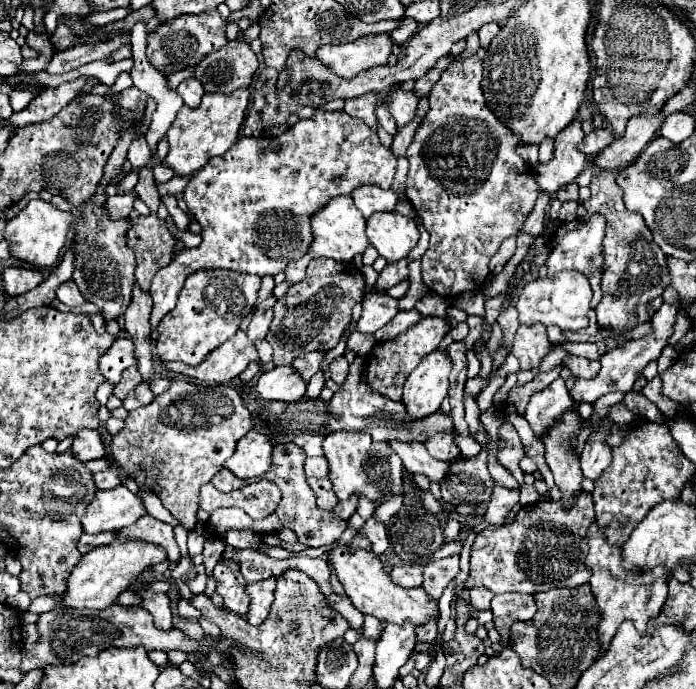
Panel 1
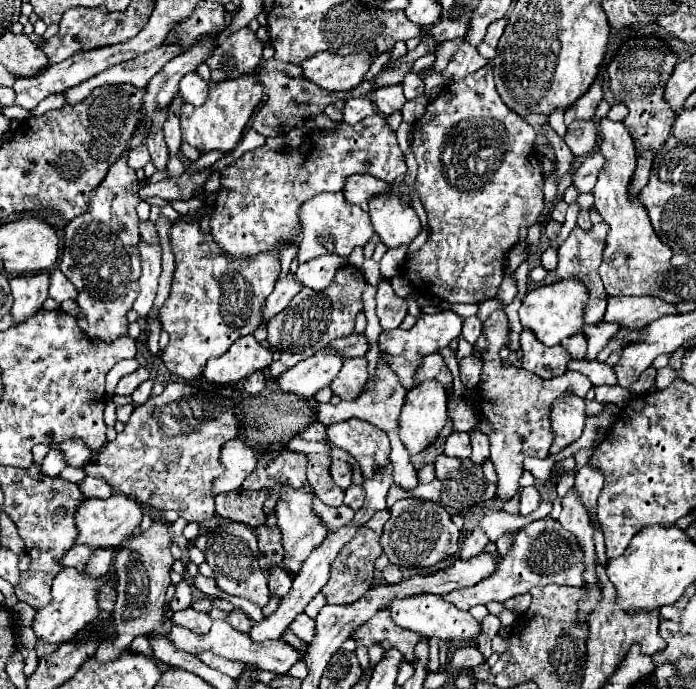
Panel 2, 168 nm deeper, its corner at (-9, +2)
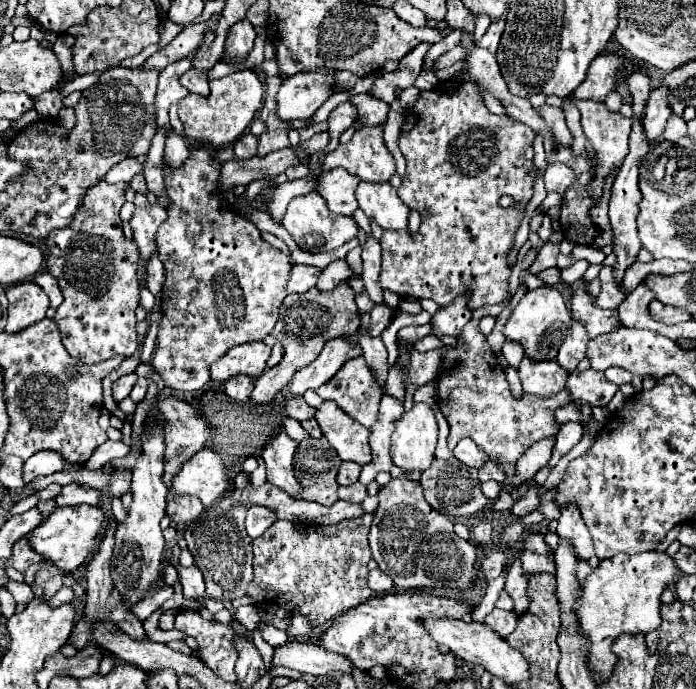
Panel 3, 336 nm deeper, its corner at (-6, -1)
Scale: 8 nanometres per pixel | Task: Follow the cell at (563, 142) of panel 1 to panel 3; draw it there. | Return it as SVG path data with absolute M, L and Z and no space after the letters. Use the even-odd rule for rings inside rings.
M604 53L594 59L588 69L586 81L572 93L574 99L590 99L590 101L604 101L606 95L614 89L620 73L618 67L622 65L622 57L614 53Z

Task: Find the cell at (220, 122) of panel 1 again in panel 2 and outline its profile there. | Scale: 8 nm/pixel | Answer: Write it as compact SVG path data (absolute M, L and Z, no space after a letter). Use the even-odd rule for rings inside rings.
M239 76L239 80L223 80L209 84L209 96L203 106L195 108L189 102L181 106L181 132L183 142L195 146L201 152L221 150L231 152L239 140L243 138L245 124L249 122L251 114L255 112L257 104L263 98L263 86L259 78L253 76Z

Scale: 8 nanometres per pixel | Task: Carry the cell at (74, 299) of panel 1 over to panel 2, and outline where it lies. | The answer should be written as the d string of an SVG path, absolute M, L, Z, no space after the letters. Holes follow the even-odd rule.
M55 268L51 274L51 284L49 284L49 296L57 302L63 302L63 300L73 300L77 296L77 290L73 288L73 284L69 280L65 280L63 272L59 268Z

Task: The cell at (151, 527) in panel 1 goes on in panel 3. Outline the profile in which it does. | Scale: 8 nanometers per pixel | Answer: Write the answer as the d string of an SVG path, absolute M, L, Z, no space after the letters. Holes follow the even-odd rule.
M63 586L53 597L48 601L51 607L58 607L64 603L71 603L74 599L72 587Z

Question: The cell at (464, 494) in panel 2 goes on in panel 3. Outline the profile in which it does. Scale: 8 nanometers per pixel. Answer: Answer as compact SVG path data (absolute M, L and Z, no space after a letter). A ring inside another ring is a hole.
M450 457L446 463L442 463L442 459L434 459L434 463L426 471L422 471L420 485L424 489L424 497L430 503L430 507L446 515L450 521L460 519L460 517L470 517L478 513L480 509L484 509L488 503L486 495L480 489L480 479L476 471L458 463L454 457Z

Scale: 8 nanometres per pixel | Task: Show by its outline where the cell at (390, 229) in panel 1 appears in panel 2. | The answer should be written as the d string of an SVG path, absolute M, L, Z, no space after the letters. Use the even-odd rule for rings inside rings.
M393 188L369 200L369 216L375 232L389 248L409 244L421 230L415 210Z

